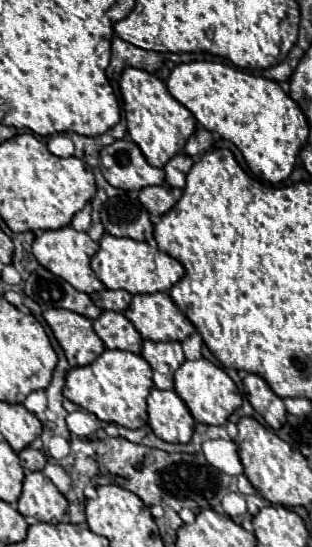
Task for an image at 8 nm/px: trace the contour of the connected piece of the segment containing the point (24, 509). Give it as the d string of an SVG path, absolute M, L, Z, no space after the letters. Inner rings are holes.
M26 472L22 484L22 494L16 504L18 512L40 522L58 524L68 508L68 502L58 488L42 472Z

